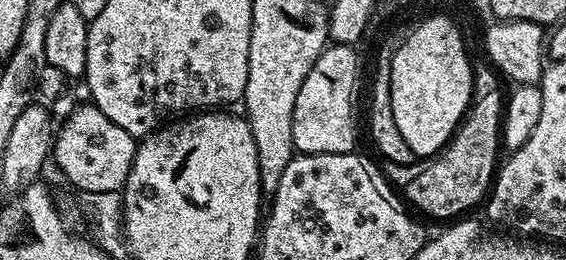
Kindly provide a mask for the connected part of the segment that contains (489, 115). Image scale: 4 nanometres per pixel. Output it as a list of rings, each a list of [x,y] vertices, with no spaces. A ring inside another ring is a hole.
[[[494,90],[475,97],[460,127],[442,151],[431,157],[428,164],[404,188],[404,196],[420,212],[436,220],[451,221],[463,217],[476,203],[489,195],[498,168],[496,151],[502,148],[502,96]]]

